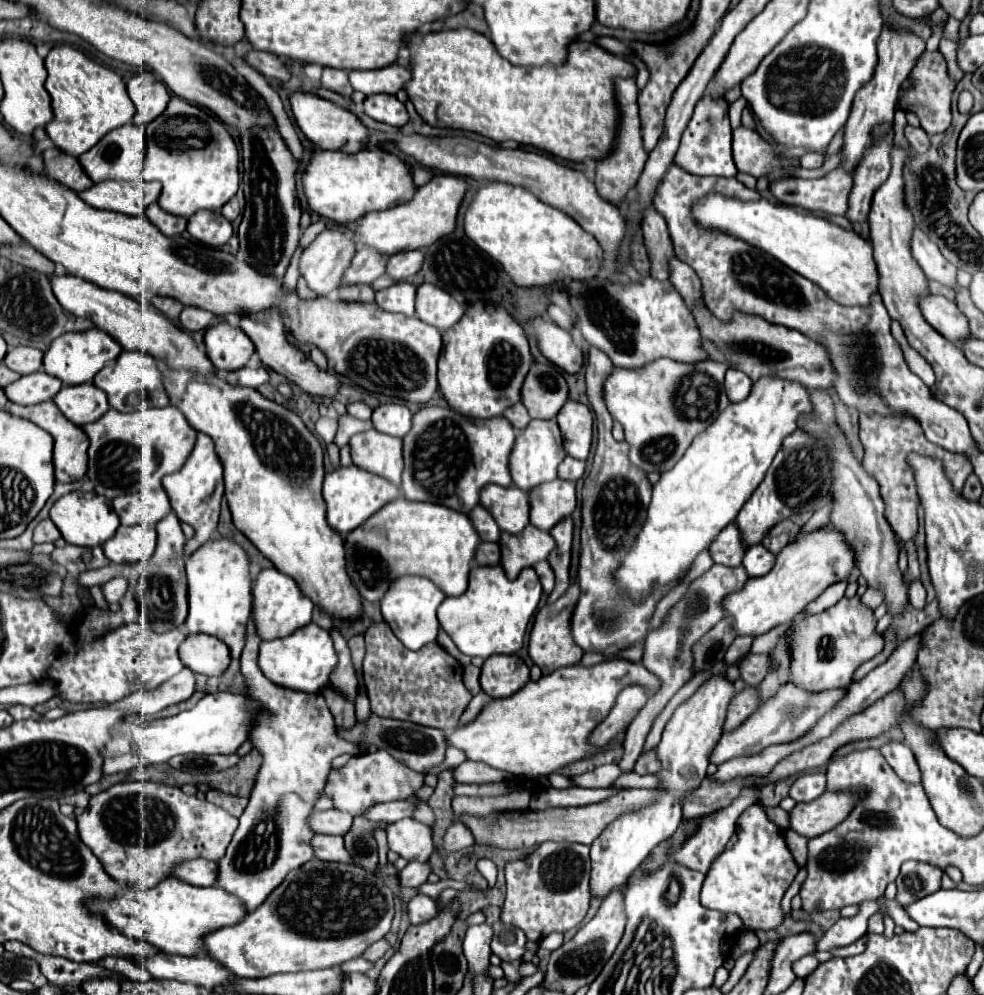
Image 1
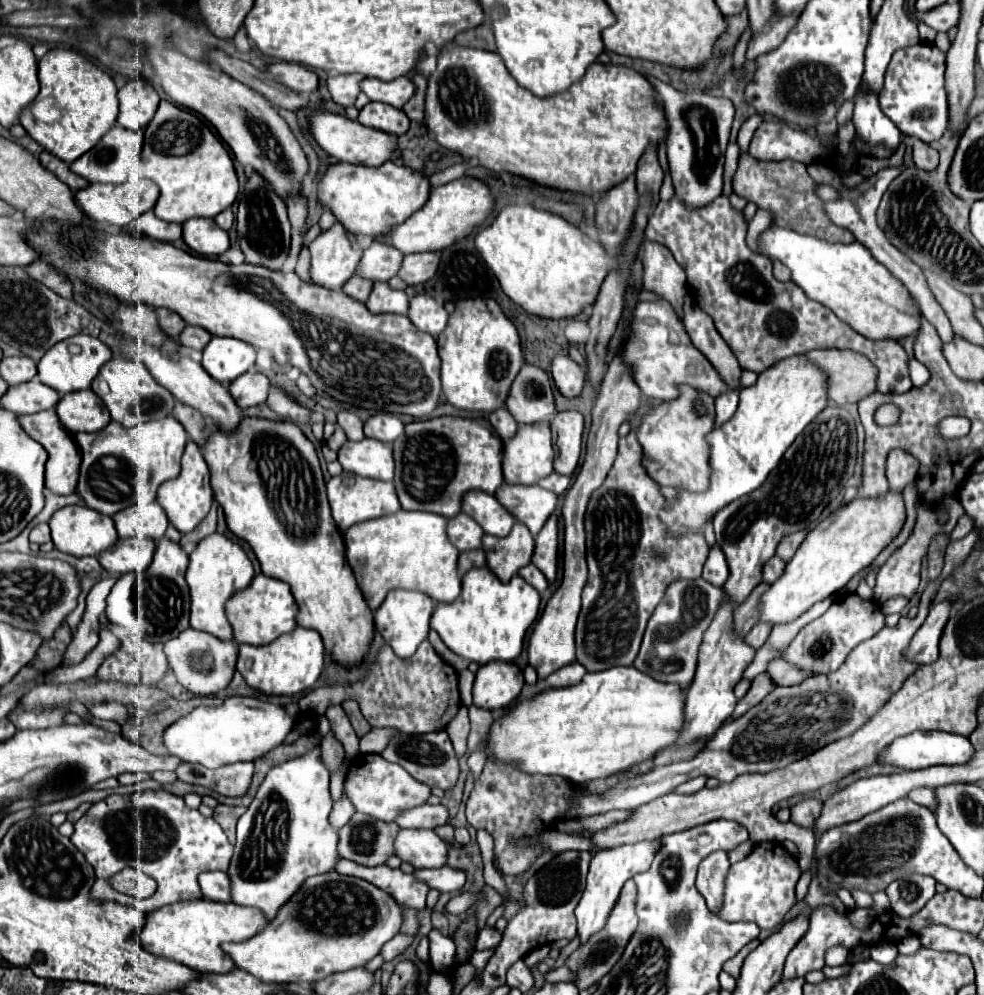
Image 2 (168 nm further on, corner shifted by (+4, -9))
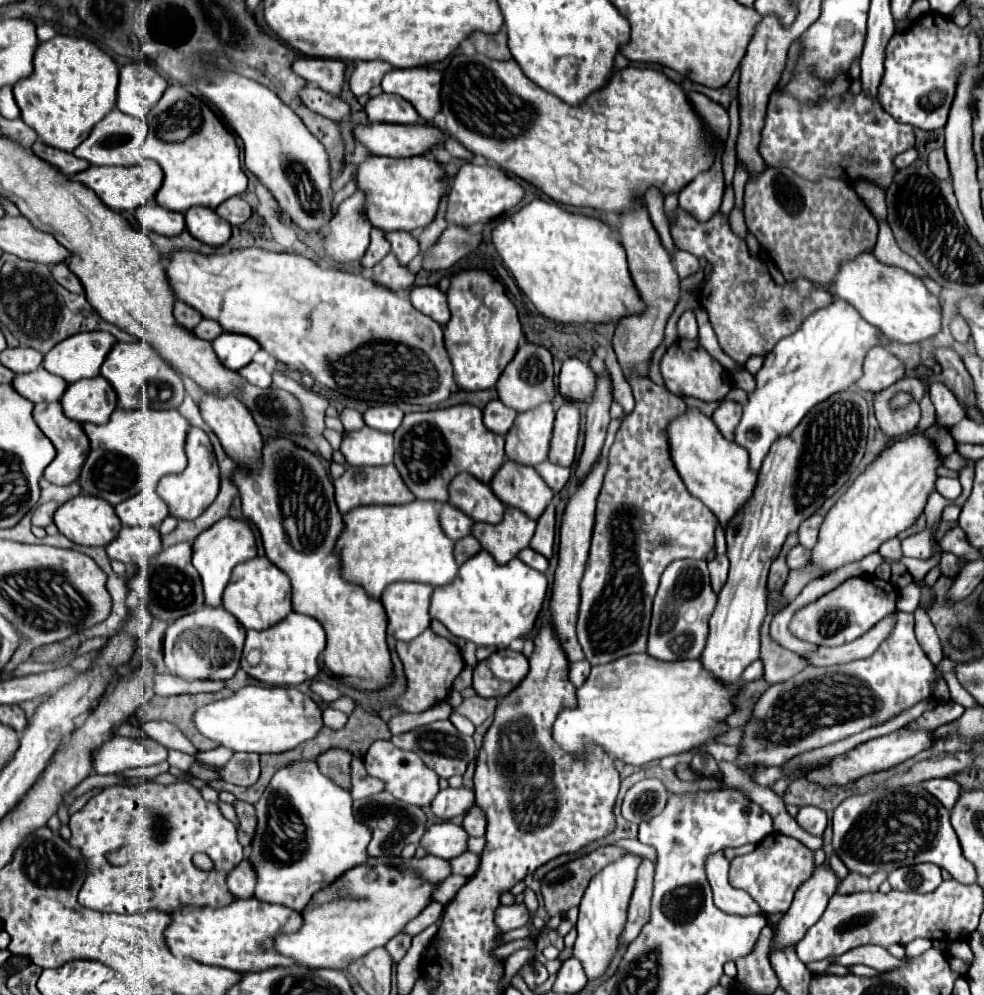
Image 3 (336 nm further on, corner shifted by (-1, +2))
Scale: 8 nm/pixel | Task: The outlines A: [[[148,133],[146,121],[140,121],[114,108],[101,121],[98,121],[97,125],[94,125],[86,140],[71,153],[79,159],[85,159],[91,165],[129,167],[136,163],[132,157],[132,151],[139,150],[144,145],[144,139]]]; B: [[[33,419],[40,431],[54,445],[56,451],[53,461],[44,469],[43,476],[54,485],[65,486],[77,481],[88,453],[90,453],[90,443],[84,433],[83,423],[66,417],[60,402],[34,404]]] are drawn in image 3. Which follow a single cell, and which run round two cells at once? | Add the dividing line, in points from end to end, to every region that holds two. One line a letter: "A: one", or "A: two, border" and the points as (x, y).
A: one
B: one

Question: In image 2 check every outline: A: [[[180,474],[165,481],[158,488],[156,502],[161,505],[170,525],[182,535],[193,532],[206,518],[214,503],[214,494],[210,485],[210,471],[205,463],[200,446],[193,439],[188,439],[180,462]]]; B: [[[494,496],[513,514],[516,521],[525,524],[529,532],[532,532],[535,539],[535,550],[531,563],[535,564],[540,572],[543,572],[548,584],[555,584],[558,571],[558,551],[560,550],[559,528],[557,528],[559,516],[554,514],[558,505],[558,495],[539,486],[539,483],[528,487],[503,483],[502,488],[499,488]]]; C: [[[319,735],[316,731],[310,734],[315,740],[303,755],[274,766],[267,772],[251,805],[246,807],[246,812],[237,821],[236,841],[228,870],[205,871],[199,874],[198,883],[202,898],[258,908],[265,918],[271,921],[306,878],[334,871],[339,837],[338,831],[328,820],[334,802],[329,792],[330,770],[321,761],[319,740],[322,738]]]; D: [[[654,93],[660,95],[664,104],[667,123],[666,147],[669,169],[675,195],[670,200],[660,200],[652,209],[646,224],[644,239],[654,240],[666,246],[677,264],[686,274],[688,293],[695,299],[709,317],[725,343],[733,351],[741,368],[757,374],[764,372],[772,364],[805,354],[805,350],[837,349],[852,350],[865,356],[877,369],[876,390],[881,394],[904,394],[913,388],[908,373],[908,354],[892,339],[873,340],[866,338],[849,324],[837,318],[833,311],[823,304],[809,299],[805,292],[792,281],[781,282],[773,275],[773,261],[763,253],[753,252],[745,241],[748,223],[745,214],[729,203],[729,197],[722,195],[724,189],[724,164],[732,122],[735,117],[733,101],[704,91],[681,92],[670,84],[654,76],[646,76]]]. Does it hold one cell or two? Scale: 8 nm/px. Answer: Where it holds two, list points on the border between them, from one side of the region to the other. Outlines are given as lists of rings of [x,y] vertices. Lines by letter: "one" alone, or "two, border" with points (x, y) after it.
A: one
B: two, border (553, 513), (543, 525), (535, 537)
C: two, border (226, 871), (229, 881), (230, 901)
D: two, border (722, 195), (719, 195), (709, 203), (695, 208), (689, 207), (679, 197), (674, 196)

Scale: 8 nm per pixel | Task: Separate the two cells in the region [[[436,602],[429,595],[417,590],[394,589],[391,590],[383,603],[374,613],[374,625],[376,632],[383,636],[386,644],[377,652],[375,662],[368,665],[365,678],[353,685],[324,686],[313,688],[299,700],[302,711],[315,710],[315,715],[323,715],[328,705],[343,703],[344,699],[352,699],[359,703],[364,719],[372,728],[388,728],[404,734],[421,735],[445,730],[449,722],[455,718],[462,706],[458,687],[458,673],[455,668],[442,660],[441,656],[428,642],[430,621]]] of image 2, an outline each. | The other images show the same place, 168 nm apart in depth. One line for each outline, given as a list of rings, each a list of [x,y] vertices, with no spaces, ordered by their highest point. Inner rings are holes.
[[[394,589],[391,590],[383,603],[374,613],[376,632],[383,636],[383,640],[391,646],[399,658],[410,658],[415,654],[419,645],[428,640],[430,621],[436,602],[429,595],[417,590]]]
[[[428,642],[418,646],[410,658],[399,658],[386,643],[377,652],[375,662],[368,665],[365,678],[353,685],[313,688],[299,700],[302,711],[315,710],[323,715],[328,705],[352,699],[359,703],[364,719],[372,728],[388,728],[404,734],[421,735],[445,730],[462,706],[458,687],[458,673],[442,660]]]

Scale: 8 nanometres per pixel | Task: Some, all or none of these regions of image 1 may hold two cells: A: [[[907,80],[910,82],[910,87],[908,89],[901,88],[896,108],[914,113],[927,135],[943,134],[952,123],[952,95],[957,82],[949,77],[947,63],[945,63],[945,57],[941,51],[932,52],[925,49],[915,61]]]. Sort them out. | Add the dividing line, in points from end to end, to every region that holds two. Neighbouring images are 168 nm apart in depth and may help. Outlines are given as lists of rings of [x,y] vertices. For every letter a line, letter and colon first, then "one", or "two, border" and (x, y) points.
A: one

